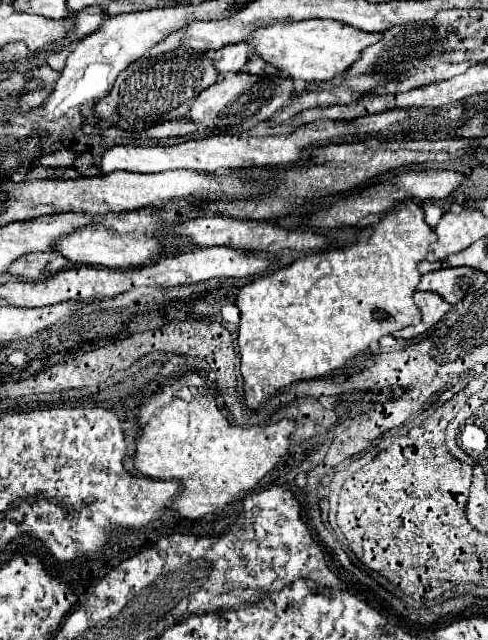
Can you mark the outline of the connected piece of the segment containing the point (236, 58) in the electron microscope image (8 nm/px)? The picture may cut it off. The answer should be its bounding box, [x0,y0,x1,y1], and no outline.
[214,42,250,74]

